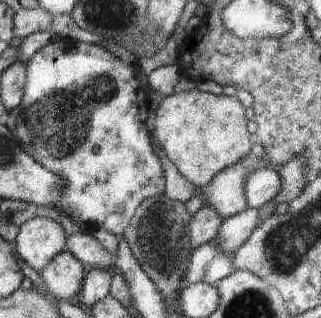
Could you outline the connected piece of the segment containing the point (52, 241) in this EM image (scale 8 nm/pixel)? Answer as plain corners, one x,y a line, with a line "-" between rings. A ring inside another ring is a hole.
32,218
24,222
16,238
16,253
39,275
66,246
60,224
50,218

